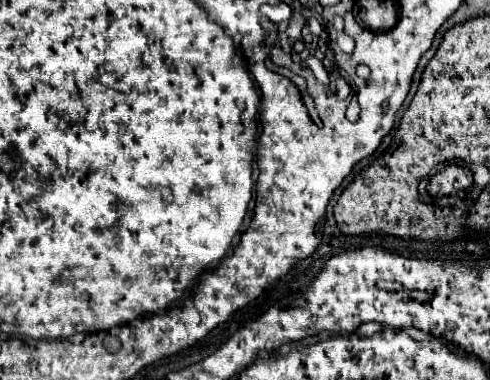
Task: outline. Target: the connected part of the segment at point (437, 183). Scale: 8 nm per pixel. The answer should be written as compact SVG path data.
M447 165L429 179L427 191L431 197L443 197L443 195L465 197L471 183L473 183L473 179L471 179L469 171L465 171L463 167L457 167L457 165Z

